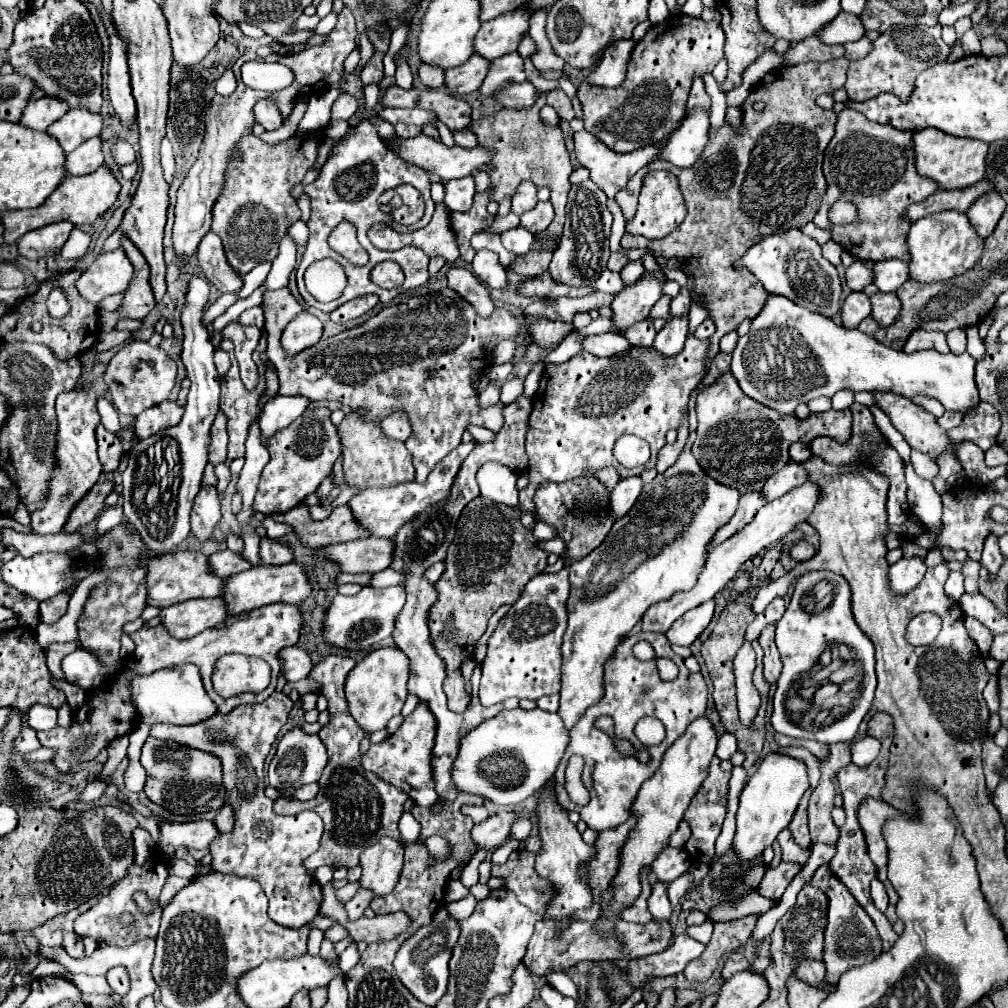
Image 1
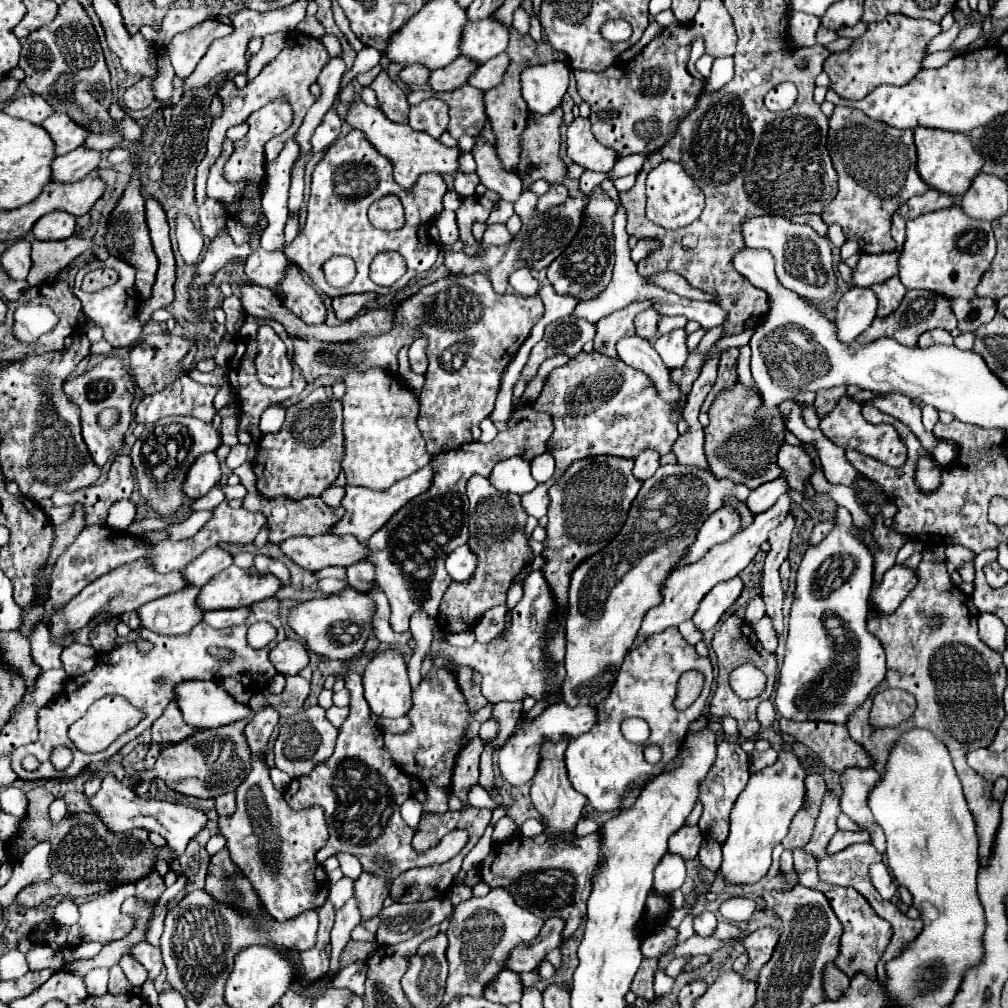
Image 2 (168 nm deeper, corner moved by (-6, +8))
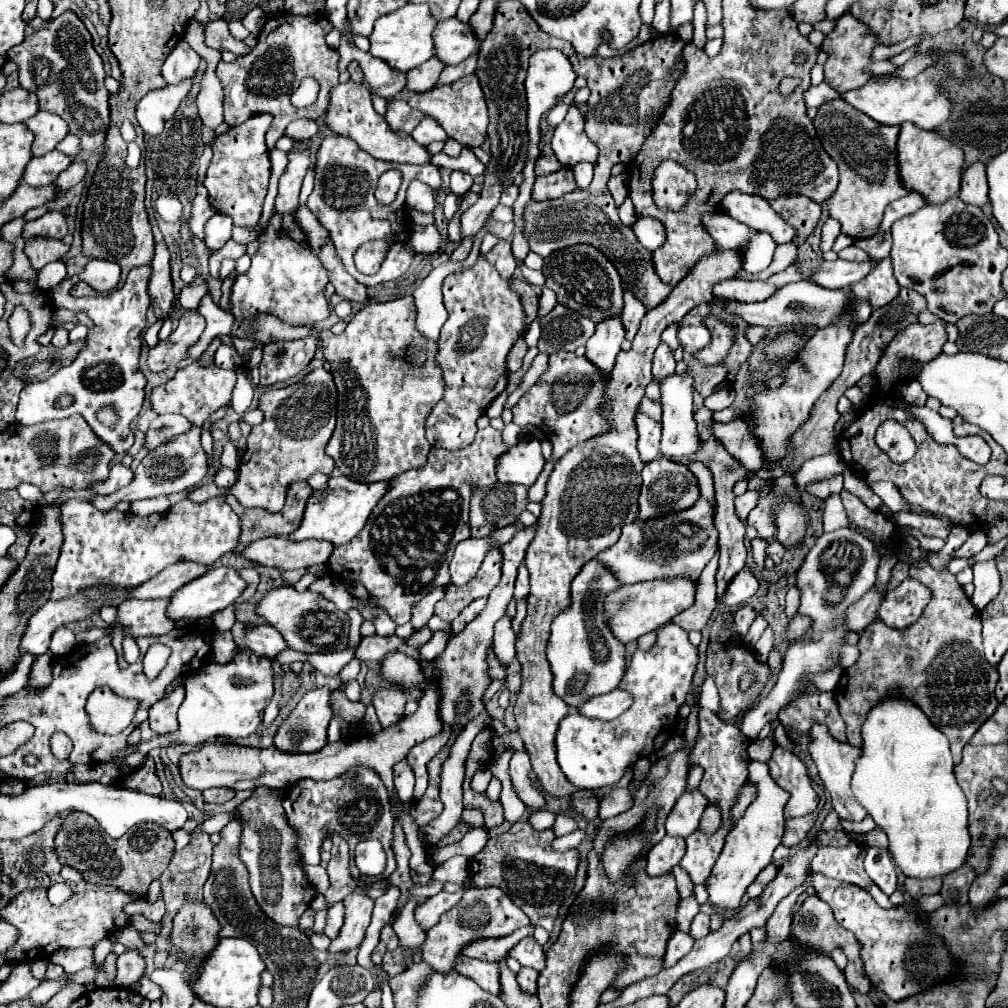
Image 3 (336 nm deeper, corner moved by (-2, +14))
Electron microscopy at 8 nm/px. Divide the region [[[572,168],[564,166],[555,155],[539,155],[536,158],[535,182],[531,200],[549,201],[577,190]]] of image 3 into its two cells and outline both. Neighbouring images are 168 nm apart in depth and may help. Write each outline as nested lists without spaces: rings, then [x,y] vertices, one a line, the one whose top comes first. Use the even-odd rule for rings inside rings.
[[[539,155],[536,158],[534,172],[535,177],[541,177],[543,175],[550,175],[550,173],[556,173],[560,169],[564,169],[563,163],[557,160],[555,155]]]
[[[565,166],[564,169],[556,171],[556,173],[535,177],[534,186],[531,191],[531,200],[549,201],[577,190],[577,183],[572,171],[572,168]]]

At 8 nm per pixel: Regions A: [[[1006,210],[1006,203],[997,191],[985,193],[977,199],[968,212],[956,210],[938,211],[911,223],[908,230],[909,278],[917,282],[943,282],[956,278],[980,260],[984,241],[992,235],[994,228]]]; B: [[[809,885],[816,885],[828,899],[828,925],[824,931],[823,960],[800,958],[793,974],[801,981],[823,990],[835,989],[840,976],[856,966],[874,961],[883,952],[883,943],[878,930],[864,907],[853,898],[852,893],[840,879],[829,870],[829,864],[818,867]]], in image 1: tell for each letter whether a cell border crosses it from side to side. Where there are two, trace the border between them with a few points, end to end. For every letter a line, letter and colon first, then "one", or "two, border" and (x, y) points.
A: two, border (966, 212), (965, 214), (973, 230), (985, 239)
B: two, border (823, 960), (825, 969), (824, 982), (829, 987), (831, 985), (834, 986)

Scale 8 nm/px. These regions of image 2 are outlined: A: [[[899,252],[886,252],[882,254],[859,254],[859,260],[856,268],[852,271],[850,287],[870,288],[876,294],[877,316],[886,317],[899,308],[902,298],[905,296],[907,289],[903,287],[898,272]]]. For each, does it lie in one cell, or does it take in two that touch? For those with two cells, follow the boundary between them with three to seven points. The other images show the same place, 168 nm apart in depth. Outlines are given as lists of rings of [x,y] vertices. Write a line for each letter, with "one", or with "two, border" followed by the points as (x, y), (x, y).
A: two, border (896, 276), (891, 276), (868, 287)

